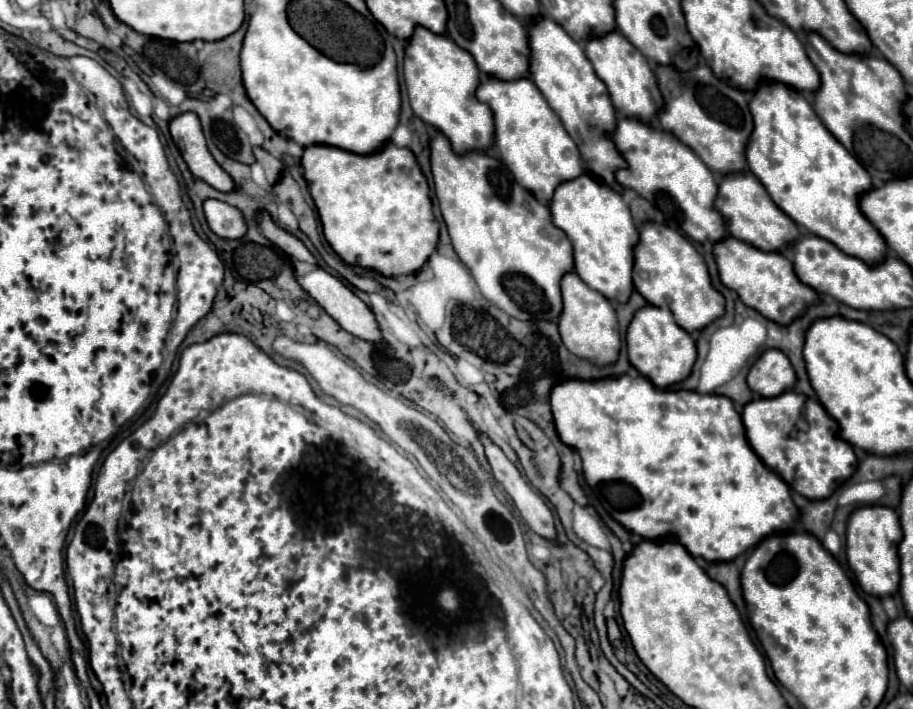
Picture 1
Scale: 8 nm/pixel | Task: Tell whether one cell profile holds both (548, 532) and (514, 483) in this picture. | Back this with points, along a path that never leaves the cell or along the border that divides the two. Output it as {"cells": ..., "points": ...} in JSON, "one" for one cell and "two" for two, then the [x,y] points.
{"cells":"one","points":[[545,531]]}

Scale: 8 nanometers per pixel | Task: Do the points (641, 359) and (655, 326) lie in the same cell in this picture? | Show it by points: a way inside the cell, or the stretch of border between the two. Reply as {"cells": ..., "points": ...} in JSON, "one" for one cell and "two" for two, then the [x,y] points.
{"cells":"one","points":[[655,358]]}

